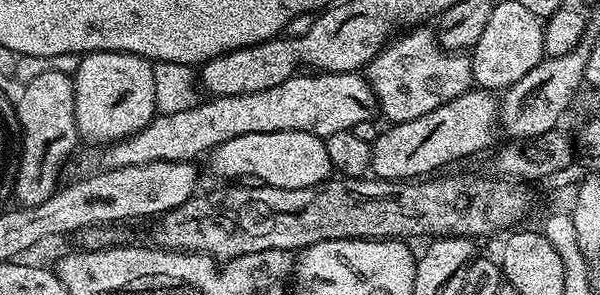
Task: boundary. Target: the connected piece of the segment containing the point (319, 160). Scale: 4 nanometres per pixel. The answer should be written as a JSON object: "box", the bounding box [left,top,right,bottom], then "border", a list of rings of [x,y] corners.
{"box":[207,132,333,188],"border":[[[251,132],[247,136],[235,136],[235,140],[227,140],[223,144],[219,144],[207,155],[209,161],[209,170],[217,178],[225,178],[221,180],[256,180],[258,183],[274,186],[275,188],[311,188],[318,186],[319,183],[326,181],[330,177],[333,165],[327,156],[327,148],[325,147],[325,139],[317,138],[311,132]]]}

